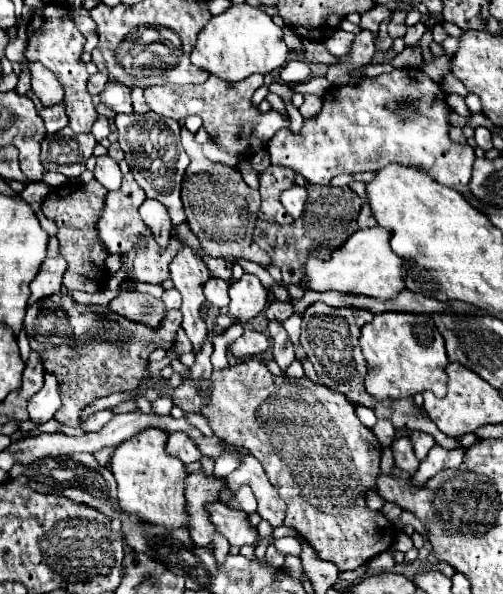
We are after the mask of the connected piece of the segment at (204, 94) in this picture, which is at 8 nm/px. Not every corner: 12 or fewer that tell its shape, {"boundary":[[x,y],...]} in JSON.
{"boundary":[[260,74],[240,82],[210,76],[200,86],[150,86],[152,112],[200,116],[228,154],[252,150],[288,126],[252,94]]}

